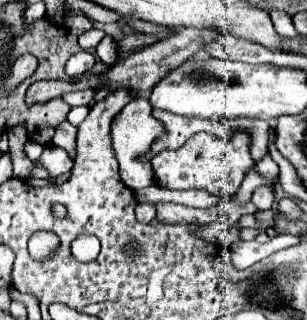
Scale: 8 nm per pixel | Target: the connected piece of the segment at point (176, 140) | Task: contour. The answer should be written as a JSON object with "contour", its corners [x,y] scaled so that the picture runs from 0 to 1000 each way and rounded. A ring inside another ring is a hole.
{"contour":[[[495,341],[495,359],[515,366],[534,384],[541,416],[502,441],[489,459],[489,478],[476,478],[476,503],[502,491],[502,478],[528,466],[573,466],[586,459],[586,441],[606,441],[619,422],[645,409],[678,409],[717,434],[749,434],[756,409],[730,397],[717,378],[684,378],[684,372],[651,372],[651,366],[580,366],[567,353],[528,353],[521,341]]]}

